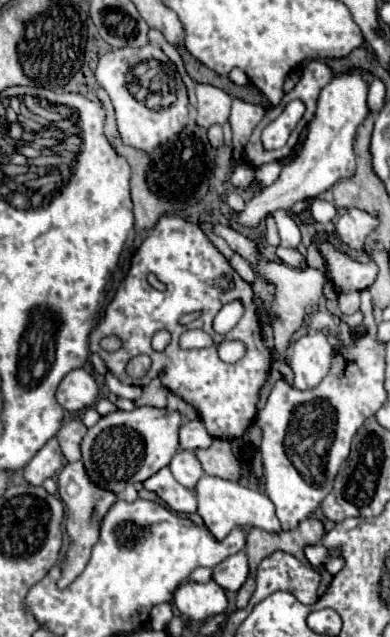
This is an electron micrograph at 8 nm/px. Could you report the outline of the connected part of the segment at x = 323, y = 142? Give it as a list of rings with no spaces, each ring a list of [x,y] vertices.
[[[354,68],[344,74],[334,74],[332,82],[328,82],[320,92],[316,114],[308,124],[308,136],[296,158],[282,168],[280,178],[272,186],[262,188],[262,192],[258,192],[252,200],[248,200],[242,212],[232,212],[232,220],[236,220],[240,226],[246,228],[258,228],[262,218],[266,218],[268,214],[274,214],[276,210],[292,210],[292,206],[298,200],[300,202],[296,204],[296,214],[308,210],[312,200],[302,198],[316,198],[336,182],[352,178],[356,170],[352,142],[356,128],[368,114],[366,98],[368,98],[368,82],[364,80],[362,70]]]

